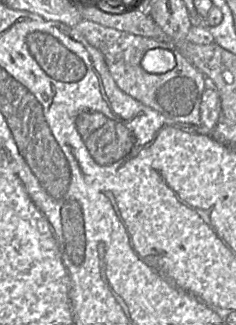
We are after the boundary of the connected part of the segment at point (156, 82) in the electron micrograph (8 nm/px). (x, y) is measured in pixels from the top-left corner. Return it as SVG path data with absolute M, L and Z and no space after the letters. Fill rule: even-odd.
M82 20L70 28L69 35L76 40L85 41L103 54L110 75L124 93L165 117L186 124L200 124L200 105L206 89L206 76L179 52L175 43L134 35L88 20ZM155 48L174 53L176 66L172 70L150 73L141 67L144 54Z

